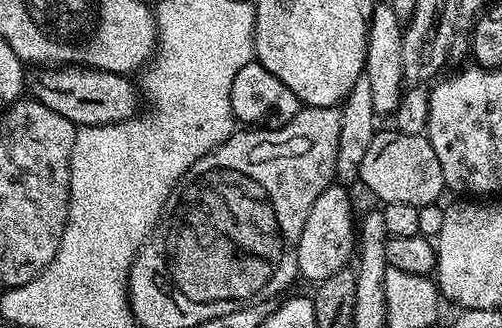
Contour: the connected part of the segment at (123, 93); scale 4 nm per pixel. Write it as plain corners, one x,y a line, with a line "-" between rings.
46,67
41,70
42,78
34,85
33,100
44,103
56,115
64,115
75,127
84,125
114,125
118,121
126,121
139,112
140,89
130,82
131,78
119,73
104,73
99,69
85,67

